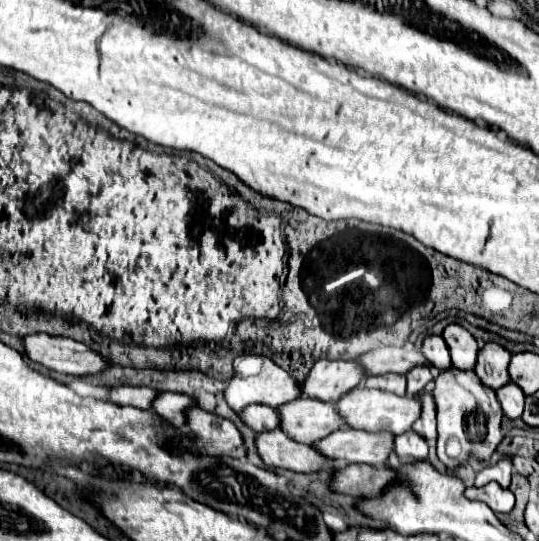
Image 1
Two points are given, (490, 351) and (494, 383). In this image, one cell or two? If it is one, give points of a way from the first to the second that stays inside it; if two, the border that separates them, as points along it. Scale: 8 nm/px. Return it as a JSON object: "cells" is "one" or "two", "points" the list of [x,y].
{"cells":"one","points":[[495,373]]}

